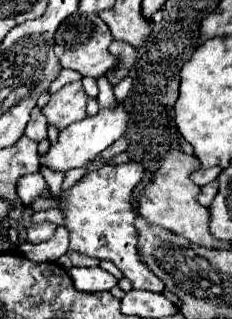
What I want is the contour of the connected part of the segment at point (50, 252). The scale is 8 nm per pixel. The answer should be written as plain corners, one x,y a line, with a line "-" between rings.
58,226
56,234
42,244
20,244
18,246
18,254
36,264
56,262
62,254
66,254
66,250
68,250
68,236
62,226

